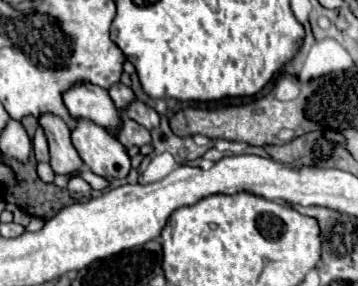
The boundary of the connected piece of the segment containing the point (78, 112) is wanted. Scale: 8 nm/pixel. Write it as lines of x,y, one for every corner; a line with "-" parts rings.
80,81
66,89
62,93
62,101
74,119
90,119
108,131
114,131
120,125
120,113
114,107
108,91
88,81

